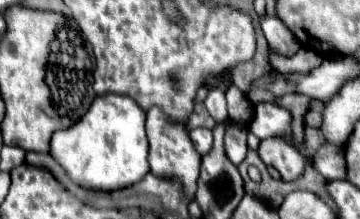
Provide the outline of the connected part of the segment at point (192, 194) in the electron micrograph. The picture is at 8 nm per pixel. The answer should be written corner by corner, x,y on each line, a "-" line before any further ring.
150,110
146,116
146,134
148,134
148,142
150,142
150,154
148,154
148,162
150,162
150,172
156,174
158,178
168,178
168,180
178,180
182,184
182,190
186,194
188,200
196,198
196,182
198,182
198,174
200,174
200,154
194,150
188,132
182,124
170,124
164,114
160,114
160,110

